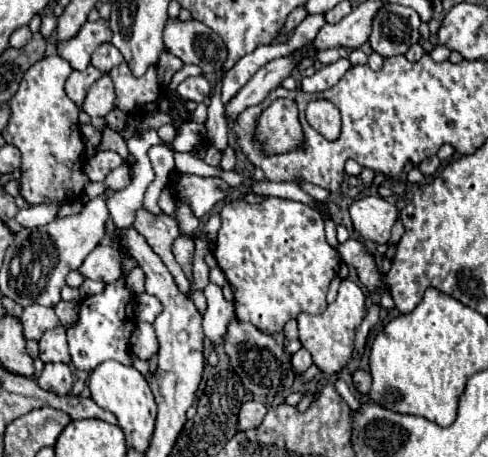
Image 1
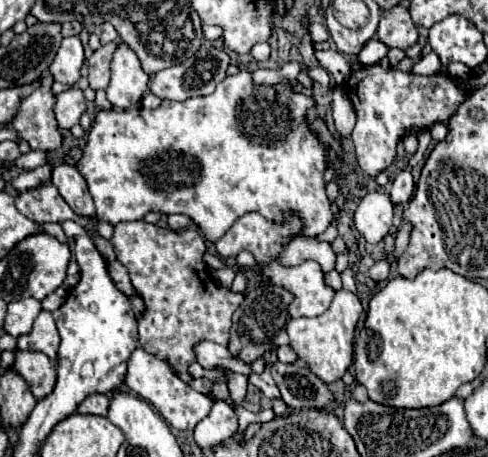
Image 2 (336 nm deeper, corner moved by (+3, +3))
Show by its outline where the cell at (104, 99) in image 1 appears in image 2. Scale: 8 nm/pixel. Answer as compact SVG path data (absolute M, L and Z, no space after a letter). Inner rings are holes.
M108 42L102 44L90 58L88 58L88 82L92 90L100 90L108 86L110 80L110 64L112 54L120 46L120 42Z

